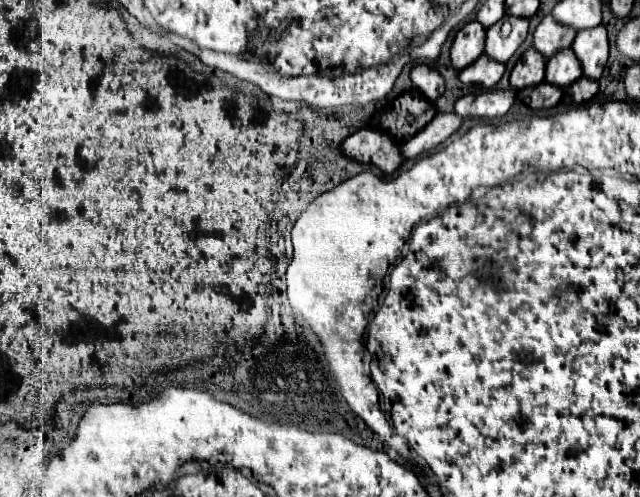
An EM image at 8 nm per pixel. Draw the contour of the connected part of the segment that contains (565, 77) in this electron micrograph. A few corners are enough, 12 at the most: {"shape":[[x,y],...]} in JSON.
{"shape":[[570,48],[546,62],[546,82],[568,88],[582,66]]}

